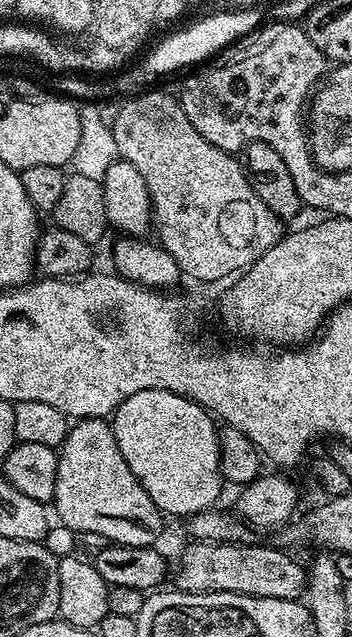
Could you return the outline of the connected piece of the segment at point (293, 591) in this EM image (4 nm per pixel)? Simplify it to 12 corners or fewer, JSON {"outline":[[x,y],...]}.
{"outline":[[189,543],[182,593],[298,600],[307,569],[280,547]]}

